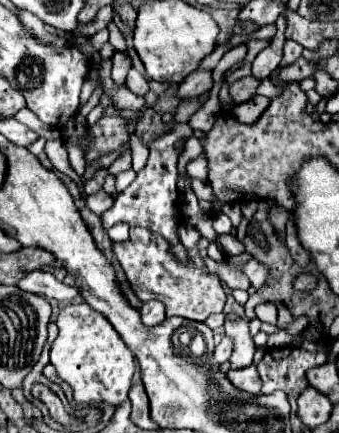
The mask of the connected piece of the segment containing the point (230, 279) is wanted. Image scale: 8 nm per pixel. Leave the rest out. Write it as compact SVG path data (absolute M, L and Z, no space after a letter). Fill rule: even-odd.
M239 254L233 258L225 258L225 264L217 264L215 260L211 260L209 256L203 258L207 270L215 270L219 274L219 278L227 284L232 290L243 289L248 290L251 286L249 280L245 278L245 274L241 272L241 266L251 258L251 254Z

